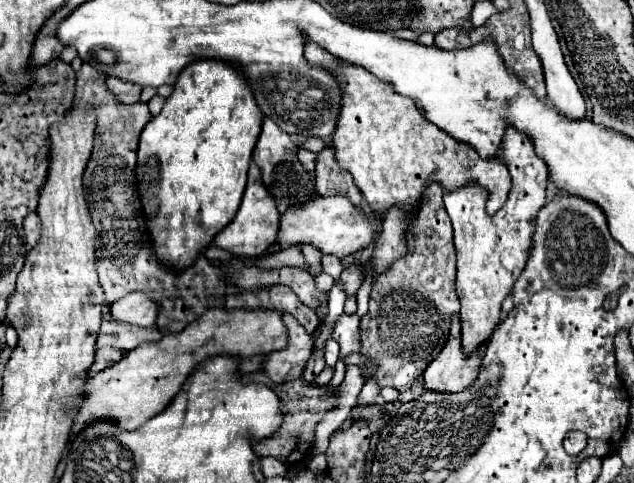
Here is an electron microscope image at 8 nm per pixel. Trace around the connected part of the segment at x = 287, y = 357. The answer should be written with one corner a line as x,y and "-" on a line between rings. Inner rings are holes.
283,314
283,324
287,328
287,338
289,338
287,346
279,352
267,354
265,362
261,364
261,370
275,384
299,378
305,370
309,356
313,354
313,338
291,314

